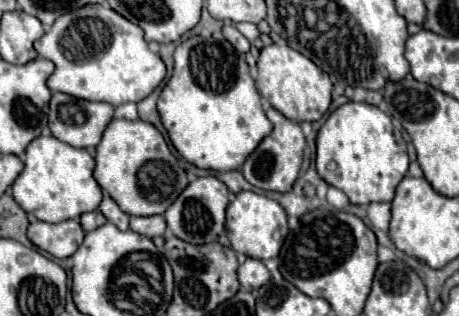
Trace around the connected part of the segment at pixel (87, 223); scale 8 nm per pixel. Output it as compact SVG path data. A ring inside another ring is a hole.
M92 210L88 214L82 214L82 218L80 218L80 224L82 224L82 228L86 232L92 232L94 228L100 228L106 222L108 222L106 216L102 216L102 212L98 212L98 210Z

